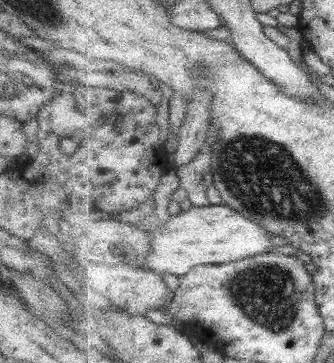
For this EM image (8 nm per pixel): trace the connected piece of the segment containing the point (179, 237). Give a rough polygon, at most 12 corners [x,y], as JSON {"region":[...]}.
{"region":[[192,207],[153,230],[146,264],[180,277],[273,250],[233,208]]}

